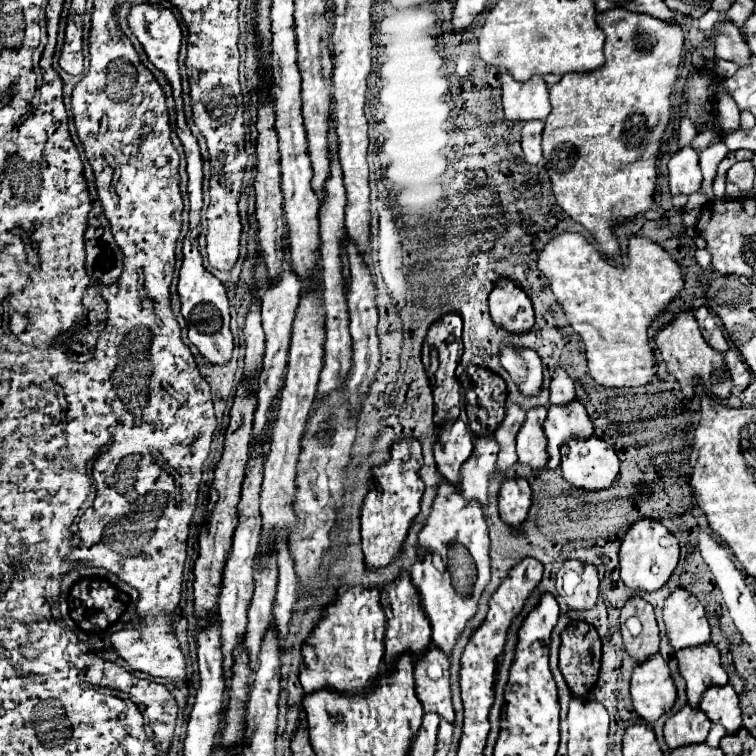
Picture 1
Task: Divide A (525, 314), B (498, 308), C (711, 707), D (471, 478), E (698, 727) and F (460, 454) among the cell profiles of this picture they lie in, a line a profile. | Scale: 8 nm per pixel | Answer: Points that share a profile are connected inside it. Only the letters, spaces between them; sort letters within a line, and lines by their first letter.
A B
C
D
E
F

